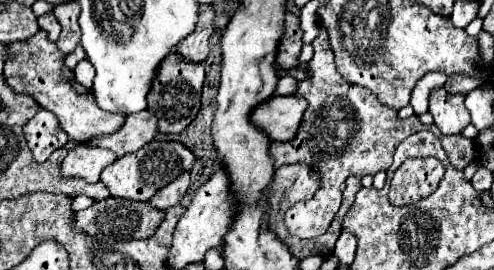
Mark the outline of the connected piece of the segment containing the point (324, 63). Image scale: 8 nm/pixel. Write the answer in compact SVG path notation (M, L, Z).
M316 17L318 35L312 41L314 57L308 61L308 77L298 81L296 93L298 97L308 101L308 107L302 115L298 133L294 139L278 143L270 143L270 157L274 161L274 169L282 165L310 165L320 173L320 189L314 193L310 201L296 203L294 209L288 209L284 215L286 229L296 237L320 237L328 231L340 203L344 181L348 175L376 175L378 171L386 171L392 165L392 155L400 141L408 135L424 129L418 115L412 115L404 121L398 119L394 109L380 105L374 93L366 87L346 83L334 65L334 55L328 43L326 29L322 27L320 17Z

